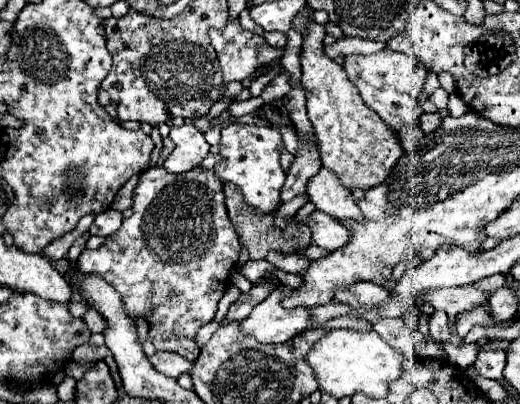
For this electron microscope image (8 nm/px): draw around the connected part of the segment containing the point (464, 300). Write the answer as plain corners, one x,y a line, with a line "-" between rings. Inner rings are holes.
471,284
457,286
457,288
439,288
439,290
433,290
433,292
429,292
425,296
425,304
433,306
435,310
443,310
443,312
449,314
451,330
453,332
455,332
453,320
455,320
455,314
457,312
465,312
465,310
479,308
479,306
487,304
487,300
489,300
489,294
477,290
-
437,294
439,294
439,304
431,304
431,302
437,302

